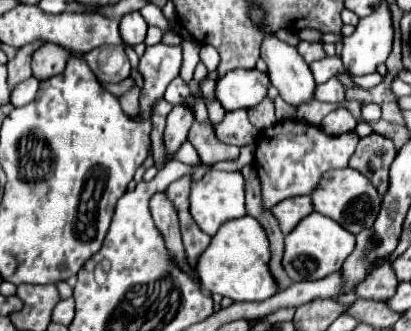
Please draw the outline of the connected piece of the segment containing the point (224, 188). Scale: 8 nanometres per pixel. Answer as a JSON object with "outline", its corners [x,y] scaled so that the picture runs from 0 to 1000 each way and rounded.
{"outline":[[[509,517],[499,535],[465,559],[465,650],[479,680],[504,704],[523,710],[528,692],[562,662],[582,662],[601,650],[596,637],[596,541],[586,523],[552,517]]]}

